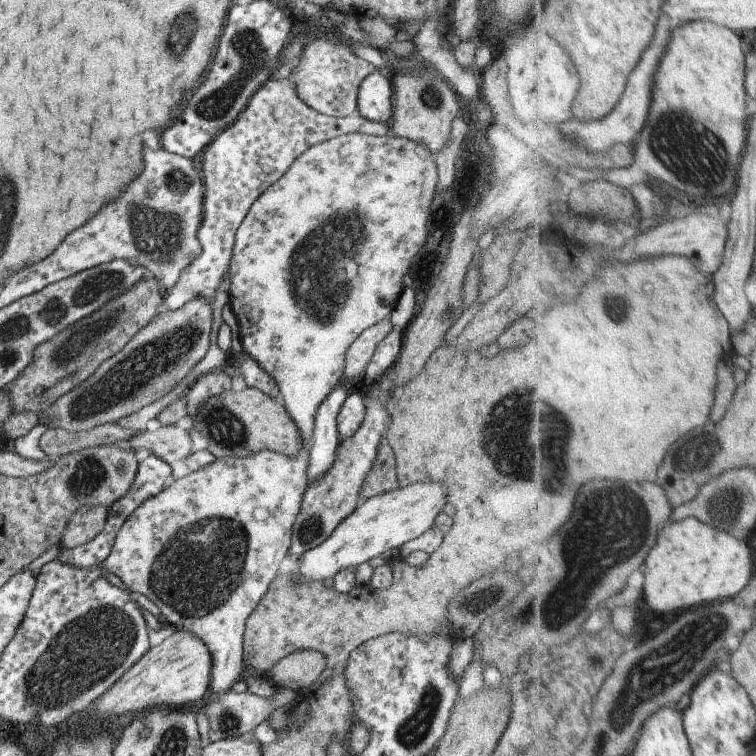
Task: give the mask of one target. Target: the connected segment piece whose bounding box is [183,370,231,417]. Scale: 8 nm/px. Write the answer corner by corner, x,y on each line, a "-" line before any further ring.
220,370
205,373
200,379
190,384
184,392
186,414
195,417
196,409
207,399
216,397
220,392
231,389
231,378

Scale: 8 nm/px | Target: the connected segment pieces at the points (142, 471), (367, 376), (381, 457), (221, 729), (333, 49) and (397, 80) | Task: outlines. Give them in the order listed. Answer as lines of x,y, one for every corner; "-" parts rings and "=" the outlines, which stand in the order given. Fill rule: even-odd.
148,455
140,464
137,464
136,475
132,485
114,503
135,504
135,506
139,506
143,501
159,494
173,481
169,465
156,456
=
392,328
392,331
377,345
374,355
369,359
362,374
366,386
379,381
381,376
390,373
400,353
402,339
402,331
=
389,445
379,446
370,471
361,483
358,494
360,502
385,491
396,489
398,482
395,467
392,448
=
279,688
276,694
268,699
255,696
249,691
236,693
233,690
229,690
226,693
223,693
220,697
213,697
208,694
204,698
204,710
209,722
208,735
210,740
213,742
229,737
249,736
255,726
260,722
263,722
273,709
291,702
291,700
295,698
296,693
297,692
288,688
=
312,34
302,44
302,52
295,59
297,64
293,68
289,78
294,82
297,96
309,107
322,115
332,117
346,117
349,113
356,111
356,94
360,82
371,73
375,72
375,67
371,63
356,57
351,53
352,43
342,40
340,45
335,46
325,38
315,38
=
433,67
392,73
389,80
392,90
390,133
424,144
435,156
448,138
451,120
458,114
459,104
453,100
454,92
451,92
444,76

